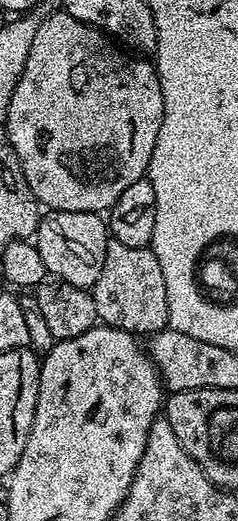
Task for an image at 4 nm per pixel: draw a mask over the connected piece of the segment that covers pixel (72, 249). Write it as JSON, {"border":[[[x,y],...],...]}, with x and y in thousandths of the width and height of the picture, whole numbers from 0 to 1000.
{"border":[[[206,405],[151,438],[143,466],[206,532],[378,557],[412,541],[412,526],[429,526],[458,459],[454,432],[424,409]]]}

